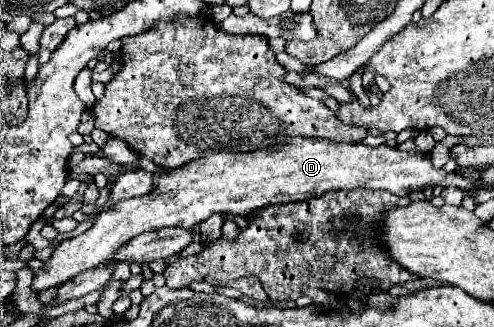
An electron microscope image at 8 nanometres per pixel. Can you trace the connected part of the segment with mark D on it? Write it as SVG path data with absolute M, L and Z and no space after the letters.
M298 137L288 145L274 145L272 149L248 153L214 153L212 157L202 157L182 167L154 173L152 181L152 193L116 203L108 211L100 213L86 233L62 241L46 261L46 269L38 269L34 273L32 291L40 293L44 289L66 283L86 269L100 267L100 263L108 261L114 249L140 233L158 231L162 227L192 229L194 225L208 219L214 211L246 217L250 211L256 211L260 207L306 201L324 195L326 191L358 187L386 189L400 197L434 185L458 187L462 191L476 189L476 183L472 183L470 179L458 173L436 169L430 157L418 149L400 151L392 149L390 145L368 147L364 143L312 141L308 137Z

